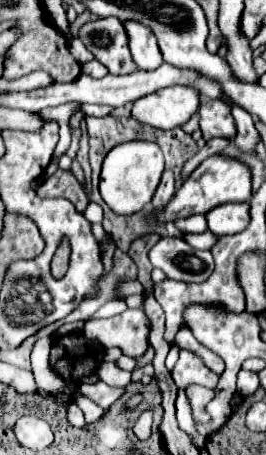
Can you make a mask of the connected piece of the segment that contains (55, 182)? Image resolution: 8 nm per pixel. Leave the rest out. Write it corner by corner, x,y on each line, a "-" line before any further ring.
57,170
51,178
47,178
47,180
37,188
37,194
39,194
41,198
57,198
57,196
67,198
67,200
71,200
71,202
77,206
77,210
79,210
81,214
85,212
85,208
87,208
87,204
89,204
89,198
87,198
83,186
81,186
81,184
77,182
77,178
75,178
71,172
67,172
67,170

